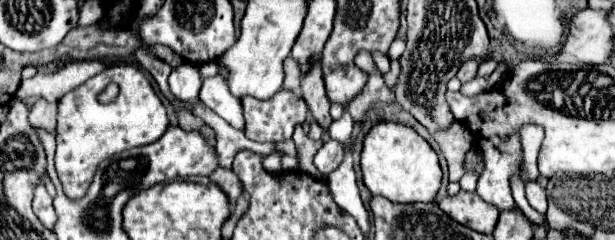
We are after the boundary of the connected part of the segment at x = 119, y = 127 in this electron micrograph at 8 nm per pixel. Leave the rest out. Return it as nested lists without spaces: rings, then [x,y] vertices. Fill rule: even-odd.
[[[110,66],[98,76],[90,78],[80,88],[68,92],[58,102],[58,148],[56,148],[56,172],[68,198],[80,198],[88,190],[96,164],[100,160],[136,146],[156,142],[168,128],[166,108],[156,96],[148,78],[134,66]],[[108,82],[120,86],[120,94],[110,104],[100,104],[98,94]]]

